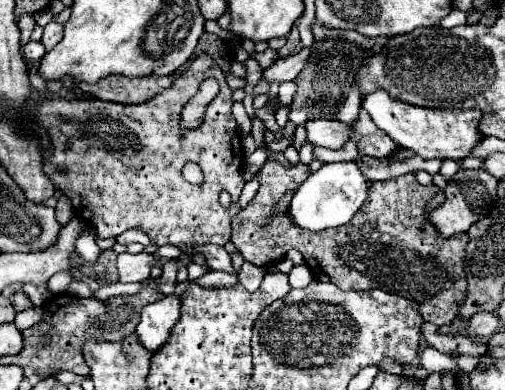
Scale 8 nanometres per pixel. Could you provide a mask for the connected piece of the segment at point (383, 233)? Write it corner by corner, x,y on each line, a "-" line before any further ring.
270,156
258,176
260,188
256,196
232,220
232,244
248,262
256,266
276,264
290,248
296,248
320,282
334,282
340,290
388,290
390,294
420,302
424,322
442,326
454,320
456,308
466,292
464,250
468,234
462,232
444,238
424,218
426,204
442,192
440,188
434,184
418,184
414,174
370,182
366,202
348,224
312,232
300,228
288,210
274,214
276,202
288,192
294,192
298,182
310,176
310,166
302,162
286,166

